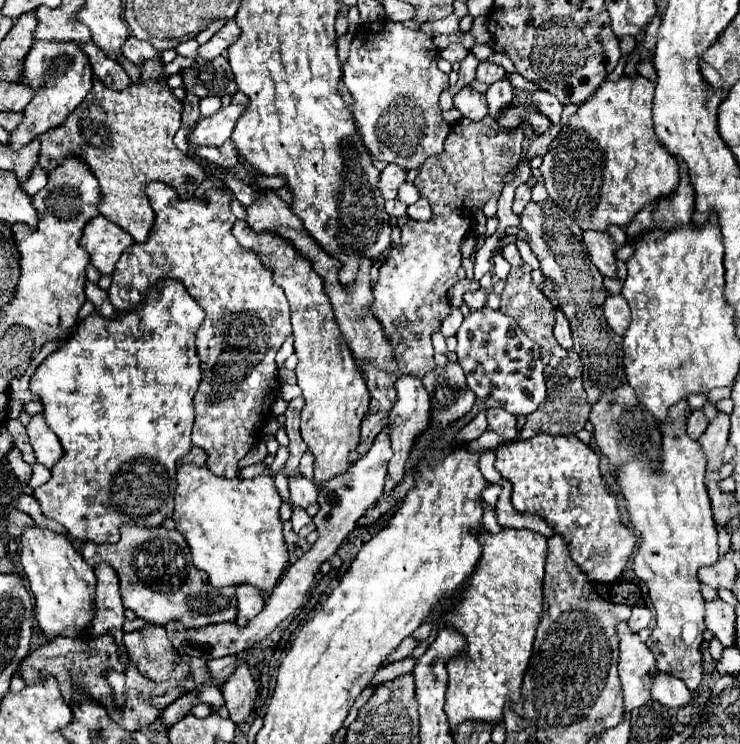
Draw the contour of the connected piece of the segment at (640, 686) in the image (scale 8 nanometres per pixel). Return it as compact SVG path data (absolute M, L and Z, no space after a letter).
M628 623L618 625L620 635L620 679L624 691L624 711L634 711L646 705L652 695L652 675L656 675L654 657L636 633L630 631Z

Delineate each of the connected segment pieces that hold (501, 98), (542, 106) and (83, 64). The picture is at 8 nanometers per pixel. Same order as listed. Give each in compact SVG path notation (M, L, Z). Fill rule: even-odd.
M508 77L500 79L498 83L494 83L488 91L486 91L486 99L488 99L488 107L490 107L490 117L496 121L498 115L508 107L512 105L512 97L514 97L514 91L512 91L512 85L508 81Z
M534 91L534 93L530 93L528 97L526 97L526 103L528 105L534 105L542 115L546 115L552 123L558 123L560 121L560 113L562 113L562 103L554 97L554 95L550 95L550 93L546 93L546 91Z
M36 41L28 55L24 57L24 75L20 75L20 83L34 89L32 101L24 109L24 117L20 125L10 133L8 147L14 151L22 149L34 137L64 125L64 119L84 101L92 87L92 67L88 57L82 53L78 43L56 43L56 41Z

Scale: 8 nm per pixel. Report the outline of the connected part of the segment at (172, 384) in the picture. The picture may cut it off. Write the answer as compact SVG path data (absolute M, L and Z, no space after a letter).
M160 279L156 285L152 285L146 291L146 297L142 303L132 307L130 311L116 313L114 319L102 317L98 311L90 313L86 319L82 319L72 333L70 339L64 341L60 349L56 349L52 355L44 359L44 363L36 369L36 373L30 379L30 389L40 395L44 403L44 419L48 427L58 435L62 447L64 447L64 457L52 467L52 477L48 483L38 487L34 491L34 497L38 499L44 517L58 521L64 525L64 529L70 533L70 537L78 541L94 541L94 543L116 543L118 541L118 527L128 523L128 525L142 525L142 527L158 527L166 517L172 515L174 511L174 489L176 489L176 469L180 459L192 449L190 433L194 425L194 393L200 385L200 359L196 355L196 331L202 325L204 311L202 307L188 295L184 285L176 279Z

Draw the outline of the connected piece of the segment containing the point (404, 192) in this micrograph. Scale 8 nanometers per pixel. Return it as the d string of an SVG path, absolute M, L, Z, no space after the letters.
M402 183L400 191L398 191L398 199L402 203L406 203L406 205L412 205L412 203L416 203L420 199L420 191L418 191L418 187L414 183Z

